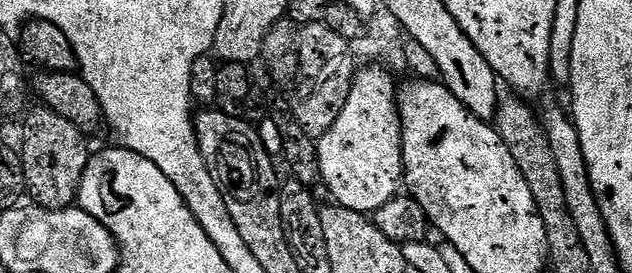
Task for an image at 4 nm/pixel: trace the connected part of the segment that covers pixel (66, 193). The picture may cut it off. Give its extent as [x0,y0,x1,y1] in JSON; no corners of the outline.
[19,105,91,210]

